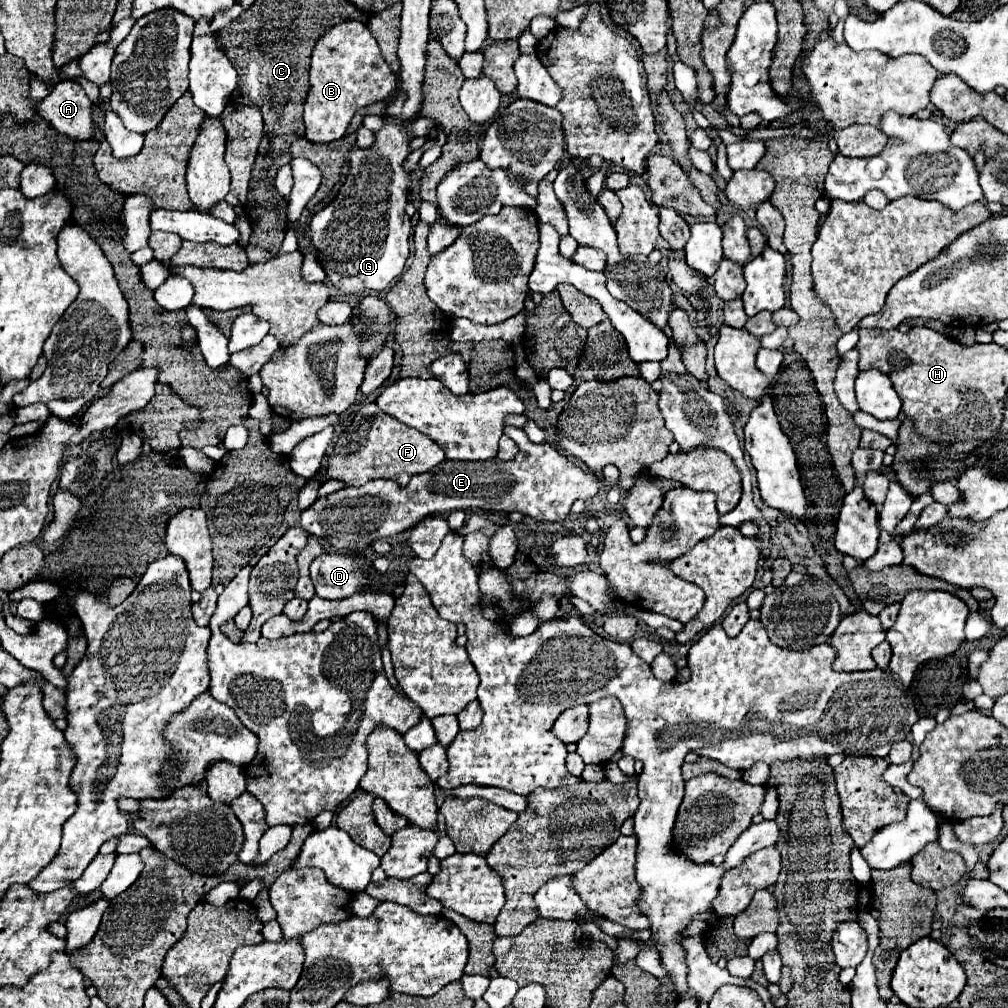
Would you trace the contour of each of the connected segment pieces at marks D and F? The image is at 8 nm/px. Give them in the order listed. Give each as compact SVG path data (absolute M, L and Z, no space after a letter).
M324 553L310 565L310 579L322 599L346 599L362 591L370 577L370 565L362 557Z
M366 403L358 409L350 425L334 443L326 465L326 479L336 479L352 487L360 487L372 479L392 479L400 485L408 485L412 475L426 473L444 459L446 457L440 445L436 445L424 433L386 415L376 403Z

